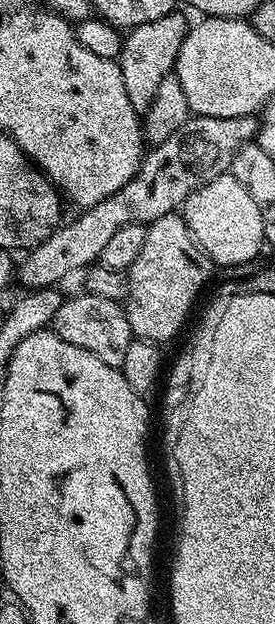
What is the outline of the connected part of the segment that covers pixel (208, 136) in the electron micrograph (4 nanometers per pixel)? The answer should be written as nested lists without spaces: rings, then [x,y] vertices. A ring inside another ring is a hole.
[[[252,114],[236,116],[235,118],[199,118],[197,116],[187,118],[183,126],[176,128],[176,132],[172,132],[172,136],[168,136],[168,140],[159,142],[153,148],[145,151],[136,176],[132,176],[132,180],[128,180],[128,184],[124,184],[124,188],[120,188],[120,192],[100,200],[100,204],[85,207],[79,213],[82,214],[79,218],[72,219],[70,223],[67,221],[65,224],[59,225],[48,236],[48,240],[44,240],[38,246],[33,246],[32,249],[25,251],[23,258],[26,259],[20,262],[16,270],[17,281],[19,283],[22,281],[26,285],[27,291],[57,287],[61,278],[69,271],[86,270],[95,265],[101,259],[108,239],[118,229],[124,228],[124,224],[136,224],[137,222],[149,224],[160,220],[160,216],[175,213],[189,194],[196,192],[204,184],[216,180],[229,171],[239,148],[257,135],[258,124],[259,119]]]

